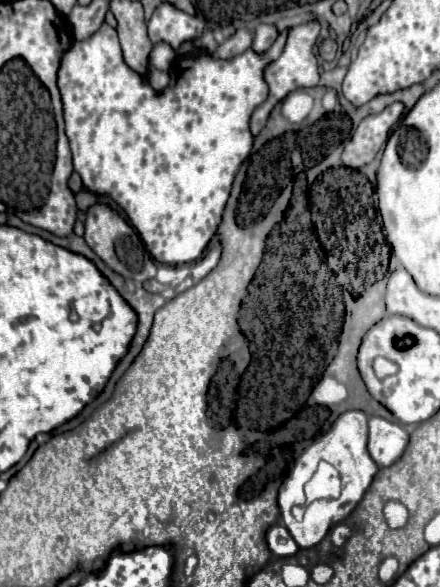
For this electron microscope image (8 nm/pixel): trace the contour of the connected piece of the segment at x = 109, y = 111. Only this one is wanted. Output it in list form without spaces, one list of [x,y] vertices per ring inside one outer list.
[[[102,24],[102,28],[88,40],[74,42],[64,54],[58,72],[58,88],[64,104],[74,170],[82,176],[88,190],[108,194],[118,206],[122,206],[130,224],[140,232],[148,252],[158,262],[194,262],[202,256],[204,248],[216,234],[234,176],[252,150],[248,120],[268,98],[264,68],[280,56],[288,30],[290,28],[280,32],[280,38],[266,54],[246,50],[232,60],[216,60],[204,52],[198,54],[198,58],[184,56],[182,64],[178,64],[178,78],[172,80],[174,86],[168,86],[160,94],[154,92],[140,74],[124,64],[118,34],[108,24]]]

